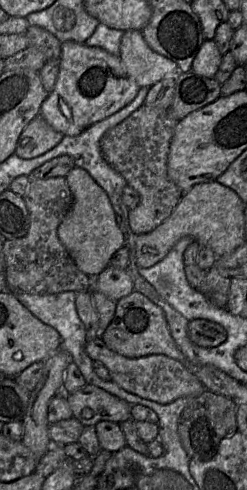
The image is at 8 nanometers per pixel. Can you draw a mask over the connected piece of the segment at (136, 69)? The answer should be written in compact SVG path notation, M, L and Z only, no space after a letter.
M124 31L119 49L118 56L128 75L140 88L151 87L163 78L182 74L176 63L148 46L141 31Z

